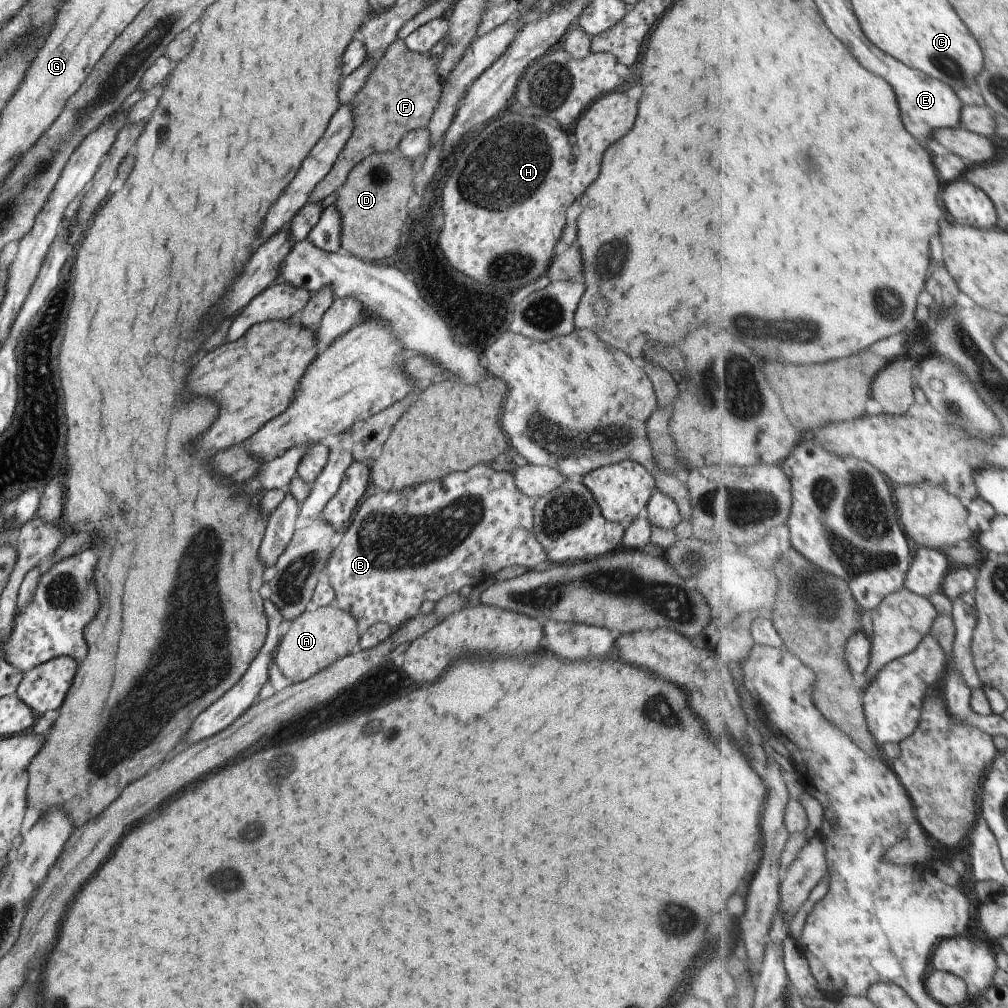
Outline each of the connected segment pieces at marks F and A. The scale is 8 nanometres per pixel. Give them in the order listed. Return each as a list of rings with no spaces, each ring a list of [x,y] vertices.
[[[399,39],[387,47],[365,80],[363,87],[350,101],[352,132],[338,153],[327,175],[311,190],[306,203],[319,203],[330,198],[345,181],[348,171],[363,158],[374,153],[395,151],[403,134],[424,128],[436,108],[441,86],[435,68],[441,54],[429,56],[426,52],[414,53],[405,48]]]
[[[334,604],[310,608],[291,621],[291,625],[281,637],[272,662],[281,672],[281,676],[297,683],[327,668],[339,658],[351,654],[351,650],[359,642],[359,636],[357,623],[349,612],[339,610]]]

